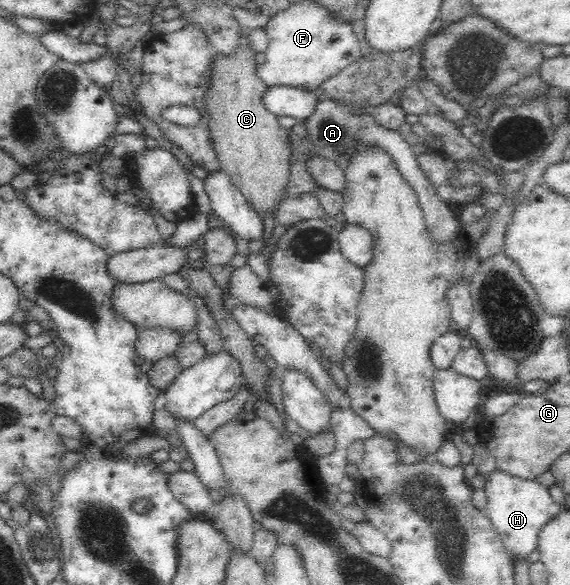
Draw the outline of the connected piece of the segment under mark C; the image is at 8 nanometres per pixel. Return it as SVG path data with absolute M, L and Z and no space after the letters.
M246 37L242 38L232 56L215 54L205 101L217 160L263 222L266 217L274 216L278 204L288 196L291 145L289 131L282 128L278 124L279 118L264 107L262 94L268 85L254 71L256 54Z

